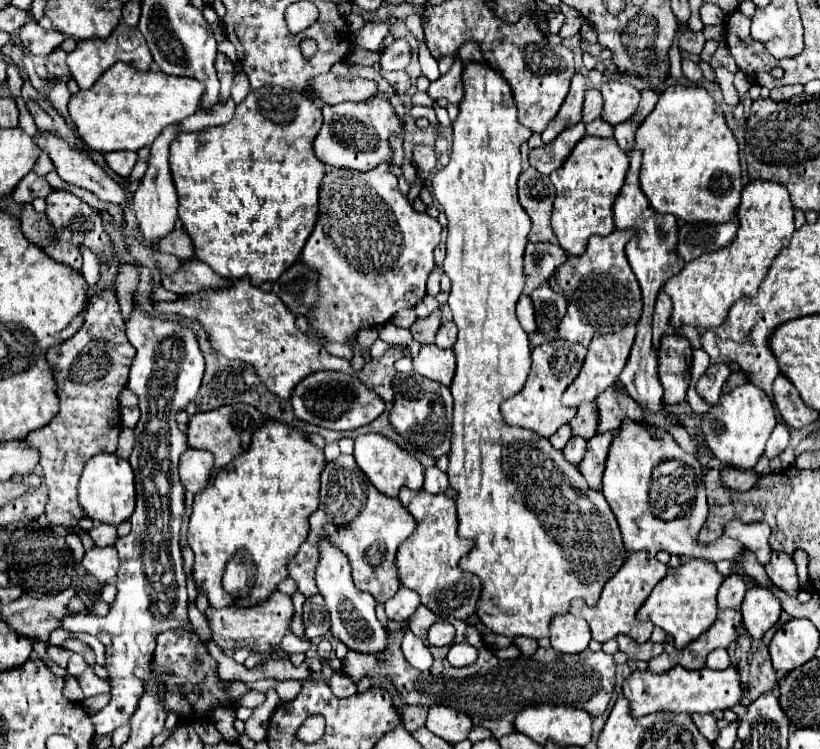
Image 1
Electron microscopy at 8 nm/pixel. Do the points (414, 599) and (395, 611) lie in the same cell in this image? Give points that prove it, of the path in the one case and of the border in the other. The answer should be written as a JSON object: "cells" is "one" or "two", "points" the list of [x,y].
{"cells":"one","points":[[394,609]]}

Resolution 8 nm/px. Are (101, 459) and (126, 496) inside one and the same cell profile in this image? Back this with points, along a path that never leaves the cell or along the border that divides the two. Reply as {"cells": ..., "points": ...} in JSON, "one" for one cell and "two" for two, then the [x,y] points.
{"cells":"one","points":[[118,488]]}

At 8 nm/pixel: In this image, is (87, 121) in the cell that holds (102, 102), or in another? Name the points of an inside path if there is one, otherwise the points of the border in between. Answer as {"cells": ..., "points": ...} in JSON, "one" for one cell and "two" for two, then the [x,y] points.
{"cells":"one","points":[[94,112]]}

